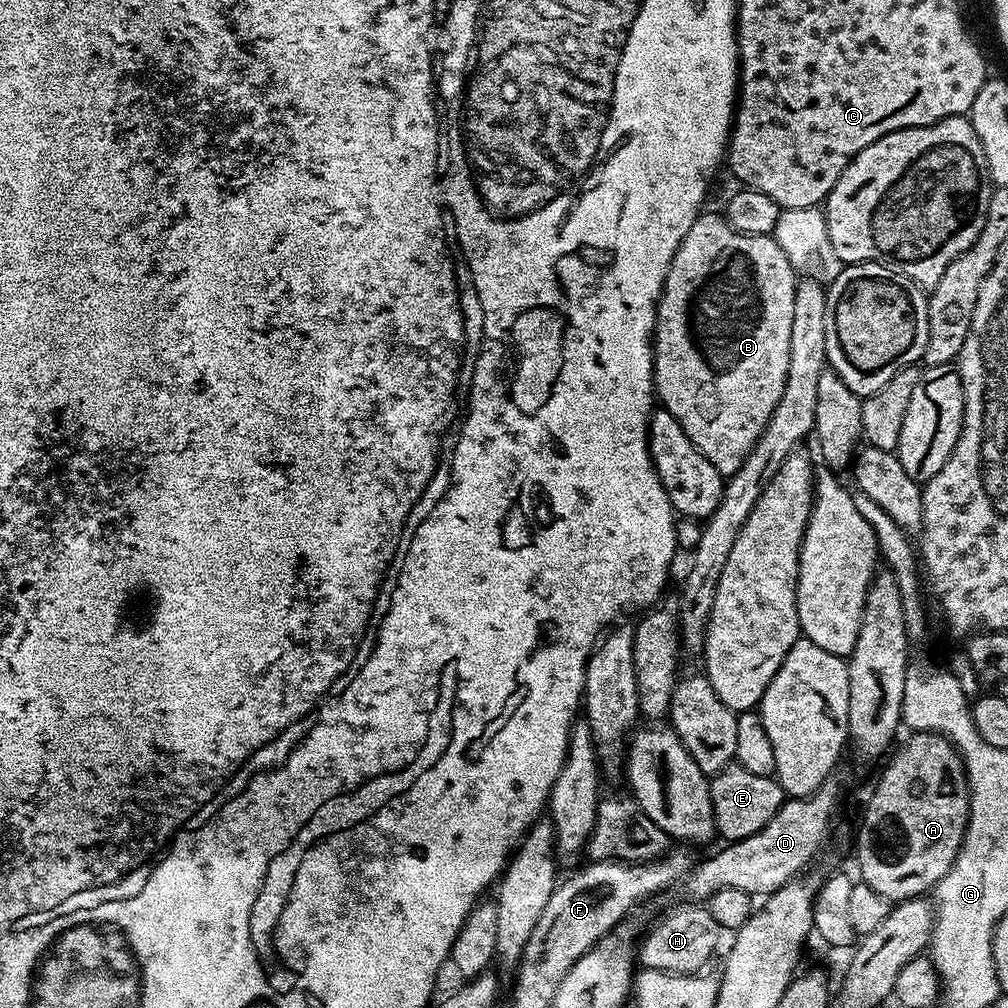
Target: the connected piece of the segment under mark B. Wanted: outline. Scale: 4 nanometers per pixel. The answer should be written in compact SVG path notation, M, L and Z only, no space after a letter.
M705 211L697 216L694 226L682 238L678 250L668 267L664 279L664 290L660 293L660 303L656 305L656 330L654 333L654 347L652 350L652 379L654 392L659 403L686 430L690 442L698 446L698 450L727 478L734 475L738 466L750 454L750 450L758 442L766 422L770 422L770 414L774 414L774 406L778 406L778 398L782 398L782 390L786 386L786 374L790 370L790 325L794 319L794 294L798 283L798 274L787 260L787 254L780 248L778 242L771 235L751 236L745 232L736 232L723 215Z

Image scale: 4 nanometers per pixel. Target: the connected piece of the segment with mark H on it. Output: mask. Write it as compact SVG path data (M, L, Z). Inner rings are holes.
M676 904L668 908L652 924L641 946L638 960L645 968L661 968L664 972L696 974L715 952L723 929L707 907L696 904Z

